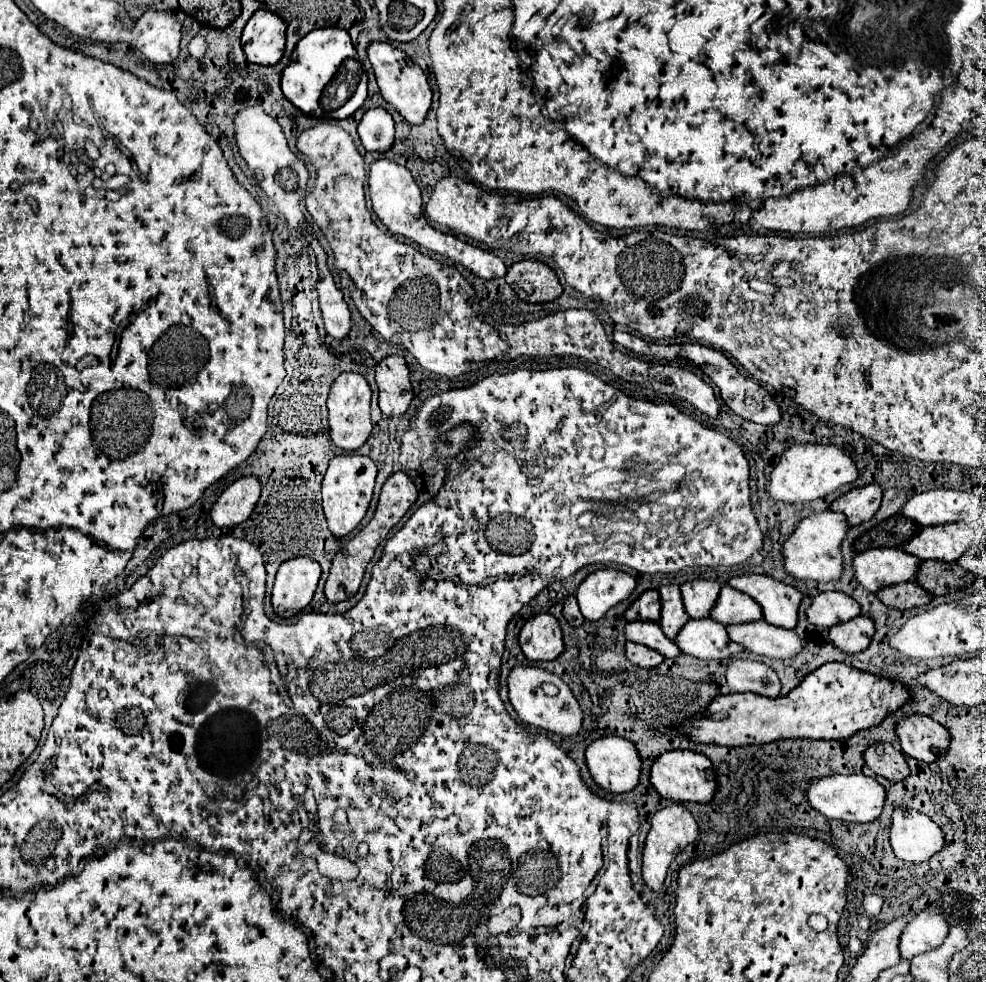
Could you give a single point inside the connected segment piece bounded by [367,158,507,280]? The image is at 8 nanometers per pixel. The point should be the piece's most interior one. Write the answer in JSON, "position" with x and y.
{"position":[396,199]}

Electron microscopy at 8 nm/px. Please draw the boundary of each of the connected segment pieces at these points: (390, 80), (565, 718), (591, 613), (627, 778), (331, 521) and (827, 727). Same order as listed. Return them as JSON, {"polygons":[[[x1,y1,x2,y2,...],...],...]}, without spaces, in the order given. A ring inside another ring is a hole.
{"polygons":[[[373,42,367,50,369,60,373,64,379,90,383,98,397,108,397,112,409,122,409,124,421,124,425,120,425,114,431,106,431,86,427,80,427,74,399,48,391,46,389,42]],[[517,666,511,670,507,682,509,682,509,700,525,724,539,726,539,728,545,728,547,732,561,734,561,736,579,734,579,730,583,726,583,710,581,710,579,702,575,700,573,692,569,690,569,686,559,676,555,676,547,670,541,670,537,666],[545,682,555,684,559,688,559,694,547,696,541,688,541,684,545,684]],[[601,568,589,574,577,590,577,602,581,614,591,622,603,618,607,610,627,600,629,594,635,590,635,586,637,586,635,578,621,570]],[[603,736,587,752,587,766,593,780,613,794,629,792,641,776,641,756,635,744,621,736]],[[343,454,343,456,335,456,329,462,327,474,323,478,321,494,323,494,325,518,327,518,329,530,335,536,347,536,363,520,363,516,369,508,369,502,371,502,375,476,377,476,377,466,369,456]],[[829,662,811,672,793,692,779,698,767,698,753,692,719,696,703,716,681,724,681,732,697,742,721,746,767,744,783,738,839,740,859,730,881,724,887,714,909,704,909,690,899,680,883,680,871,672,861,672,843,662],[717,714,729,714,719,718]]]}

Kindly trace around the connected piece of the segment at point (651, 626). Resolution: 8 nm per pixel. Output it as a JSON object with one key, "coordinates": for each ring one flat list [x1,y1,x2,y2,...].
{"coordinates":[[629,622,625,626,625,636,631,642,637,642,637,644,643,644,647,648,661,652,665,658,675,658,681,654,679,646,663,634,657,622]]}

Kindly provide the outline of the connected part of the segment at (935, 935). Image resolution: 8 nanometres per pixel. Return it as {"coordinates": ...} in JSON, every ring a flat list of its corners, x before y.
{"coordinates":[[921,910,915,918,911,918,899,938,901,958,911,960,917,954,939,948,947,938,947,932,949,926,941,914]]}

